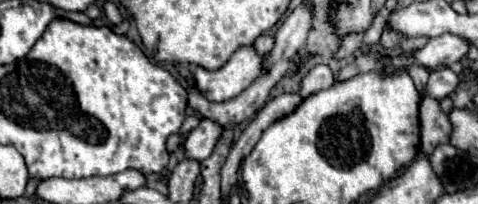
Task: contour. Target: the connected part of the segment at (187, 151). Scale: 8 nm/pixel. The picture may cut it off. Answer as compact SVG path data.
M202 119L200 125L194 131L190 131L184 141L184 157L194 157L194 161L204 161L212 153L220 133L222 127L218 123Z

